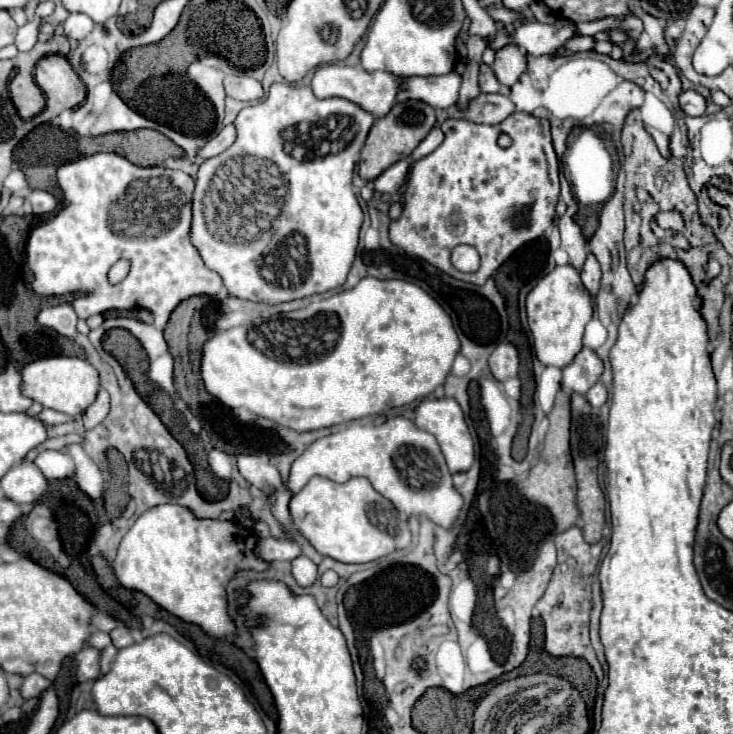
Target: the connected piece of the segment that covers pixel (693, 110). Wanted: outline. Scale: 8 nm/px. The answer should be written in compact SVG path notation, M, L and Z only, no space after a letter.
M686 90L678 96L678 104L680 104L680 110L686 112L688 116L704 116L704 110L706 110L706 100L694 92L694 90Z

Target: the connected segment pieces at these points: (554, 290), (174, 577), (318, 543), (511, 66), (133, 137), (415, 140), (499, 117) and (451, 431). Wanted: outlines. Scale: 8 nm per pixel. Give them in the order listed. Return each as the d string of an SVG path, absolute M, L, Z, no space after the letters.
M556 266L550 274L546 274L526 296L526 314L528 326L534 336L534 352L536 358L544 366L564 368L572 358L582 350L582 334L584 326L592 318L592 298L580 282L580 272L566 266Z
M162 504L146 510L126 532L112 568L124 588L146 594L164 610L200 626L214 638L230 638L236 628L228 616L228 580L238 570L262 572L268 566L254 554L254 546L256 536L240 524L198 520L188 508Z
M312 478L298 494L290 500L290 516L294 520L296 530L324 556L330 556L338 562L346 564L362 564L370 560L378 560L396 550L394 538L376 526L368 524L364 512L368 512L370 504L384 504L386 500L372 490L372 484L366 478L352 478L352 482L336 484L332 480Z
M506 46L504 50L496 52L496 60L492 64L492 72L496 74L498 82L506 88L512 88L526 70L526 58L516 50L516 46Z
M132 130L114 134L114 152L136 166L160 166L166 158L180 158L184 150L158 130Z
M406 100L406 102L398 102L392 106L392 110L382 116L376 118L376 122L372 124L366 144L360 152L360 164L358 164L358 174L362 180L376 180L388 166L392 166L398 160L404 160L412 154L412 150L428 136L428 132L432 130L432 126L436 124L436 116L434 116L434 108L420 102L420 100Z
M480 94L466 106L466 120L474 124L500 124L508 114L514 112L514 104L504 94Z
M428 398L428 400L422 400L420 406L416 408L416 426L434 434L438 444L440 444L440 450L444 454L444 460L448 464L448 470L454 474L454 472L466 472L472 462L474 462L474 442L472 442L472 436L468 432L468 426L464 422L464 414L458 406L458 402L454 398Z

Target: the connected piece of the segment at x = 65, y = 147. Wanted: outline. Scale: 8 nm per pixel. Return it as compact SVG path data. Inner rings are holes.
M42 124L42 126L34 128L18 144L16 150L14 150L14 162L28 176L28 186L32 190L48 190L54 196L60 194L60 190L56 186L56 166L62 166L64 162L72 162L72 160L80 158L80 152L76 146L76 136L72 136L72 134L68 134L62 128L52 126L52 124ZM16 154L18 154L18 160L16 160Z

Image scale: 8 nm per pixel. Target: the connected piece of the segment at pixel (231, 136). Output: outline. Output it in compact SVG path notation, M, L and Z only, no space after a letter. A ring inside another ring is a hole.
M226 126L222 128L222 132L218 136L214 136L212 140L208 140L200 150L198 150L198 156L200 158L212 158L212 156L218 156L220 152L224 152L232 142L236 140L236 130L234 126Z

